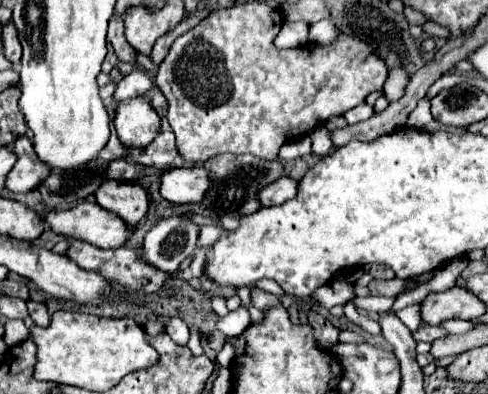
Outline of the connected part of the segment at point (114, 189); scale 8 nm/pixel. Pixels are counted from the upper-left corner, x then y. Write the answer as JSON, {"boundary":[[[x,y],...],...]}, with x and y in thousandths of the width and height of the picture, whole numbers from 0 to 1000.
{"boundary":[[[217,459],[197,485],[197,515],[250,551],[258,576],[270,586],[303,541],[303,480],[295,464],[242,464]]]}

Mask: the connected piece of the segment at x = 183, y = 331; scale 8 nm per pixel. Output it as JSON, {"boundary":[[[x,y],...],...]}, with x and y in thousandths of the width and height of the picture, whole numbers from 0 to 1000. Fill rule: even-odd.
{"boundary":[[[348,810],[336,830],[340,830],[340,845],[344,845],[357,865],[385,865],[385,860],[389,860],[385,825],[381,825],[373,810]]]}

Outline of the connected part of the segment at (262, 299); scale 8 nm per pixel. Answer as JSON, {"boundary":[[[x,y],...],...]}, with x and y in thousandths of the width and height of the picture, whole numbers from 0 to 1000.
{"boundary":[[[516,734],[516,769],[525,784],[553,784],[557,774],[570,774],[570,754],[566,749],[553,749],[553,744],[541,744],[533,734]]]}

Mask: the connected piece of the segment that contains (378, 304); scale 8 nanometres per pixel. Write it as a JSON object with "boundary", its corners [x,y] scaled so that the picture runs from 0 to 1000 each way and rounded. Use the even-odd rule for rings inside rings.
{"boundary":[[[730,723],[730,739],[734,739],[730,749],[742,749],[742,754],[730,754],[721,769],[725,769],[730,779],[750,784],[750,789],[770,789],[770,794],[795,789],[795,784],[803,779],[803,769],[807,769],[803,754],[762,754],[758,739],[754,739],[754,728]],[[754,749],[758,749],[758,754],[754,754]]]}

